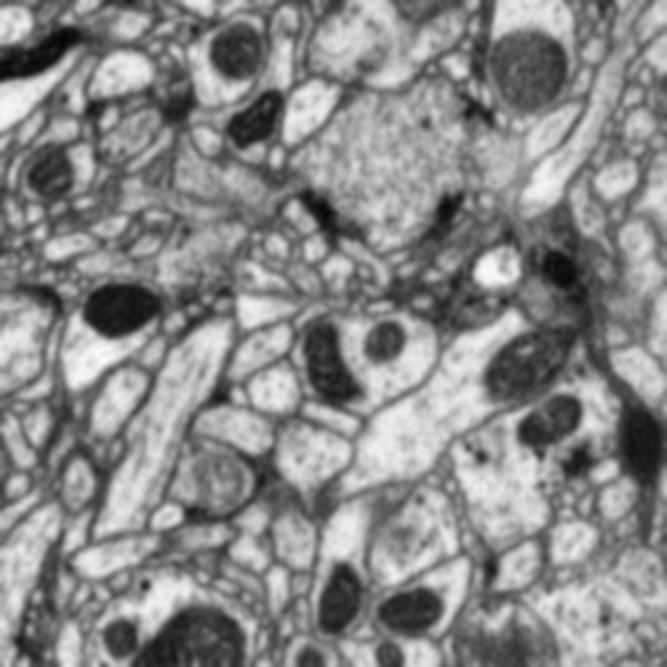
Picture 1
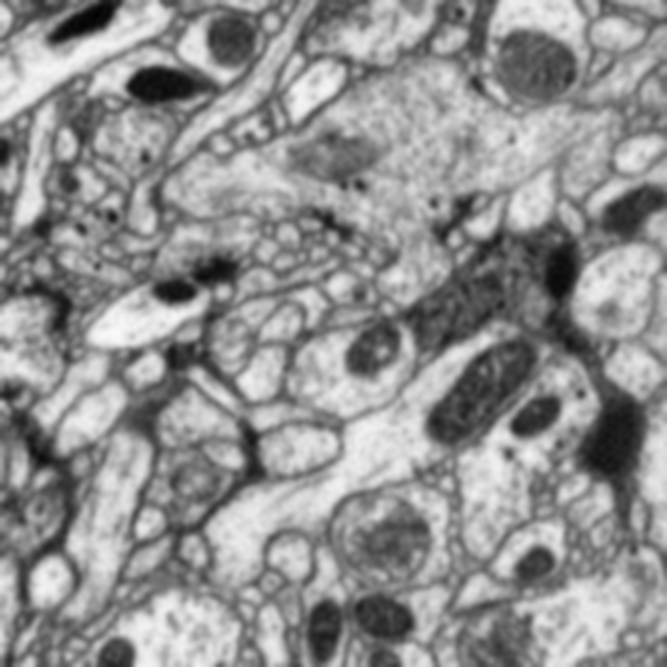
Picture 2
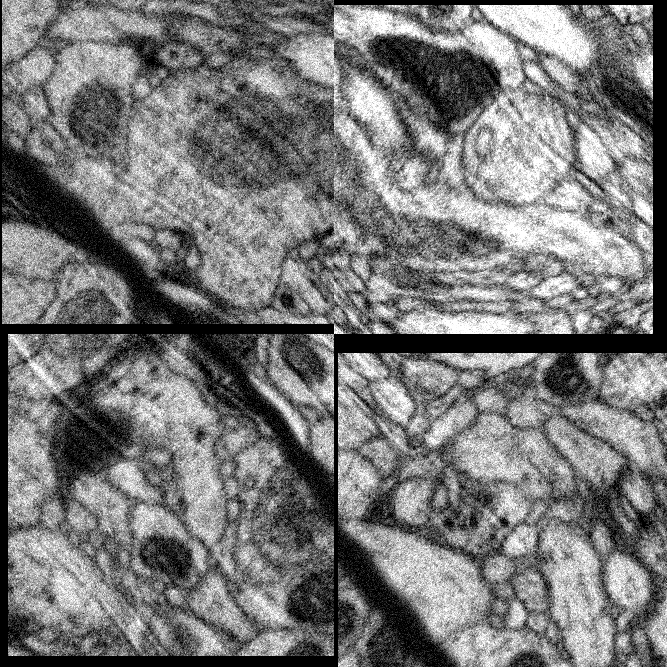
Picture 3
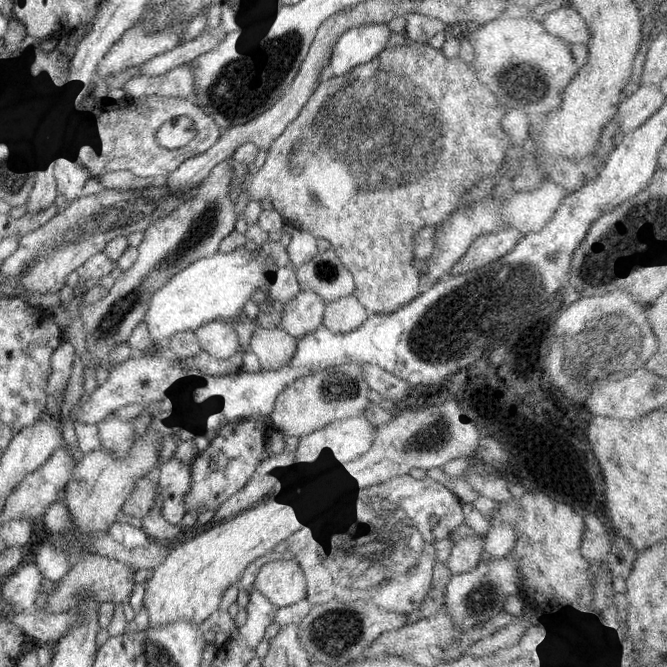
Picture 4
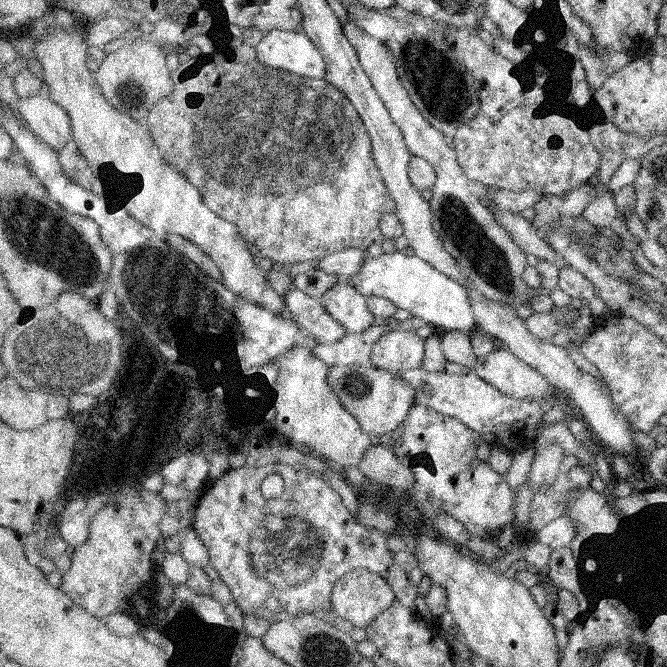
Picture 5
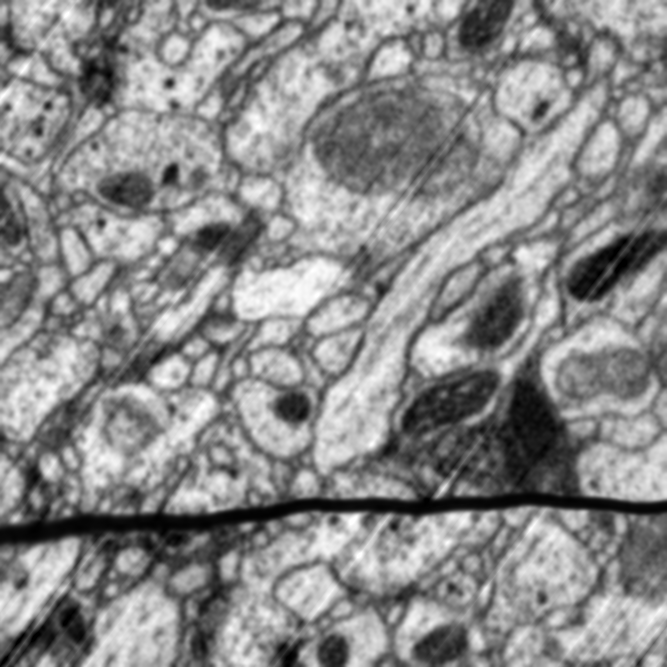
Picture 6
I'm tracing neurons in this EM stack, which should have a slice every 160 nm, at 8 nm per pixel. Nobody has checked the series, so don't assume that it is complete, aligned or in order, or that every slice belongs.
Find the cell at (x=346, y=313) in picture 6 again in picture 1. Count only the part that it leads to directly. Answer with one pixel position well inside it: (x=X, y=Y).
(x=261, y=348)

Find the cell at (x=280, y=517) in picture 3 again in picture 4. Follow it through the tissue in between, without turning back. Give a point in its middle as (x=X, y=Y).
(x=370, y=545)

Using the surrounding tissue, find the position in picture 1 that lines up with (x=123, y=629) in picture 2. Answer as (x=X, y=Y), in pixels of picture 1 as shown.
(x=129, y=617)

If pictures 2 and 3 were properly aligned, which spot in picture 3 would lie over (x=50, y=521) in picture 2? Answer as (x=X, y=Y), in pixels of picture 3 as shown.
(x=599, y=518)

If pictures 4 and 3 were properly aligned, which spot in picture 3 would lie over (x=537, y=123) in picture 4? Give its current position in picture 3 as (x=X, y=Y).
(x=96, y=166)

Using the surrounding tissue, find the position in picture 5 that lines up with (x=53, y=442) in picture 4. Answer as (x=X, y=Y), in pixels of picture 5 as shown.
(x=608, y=442)

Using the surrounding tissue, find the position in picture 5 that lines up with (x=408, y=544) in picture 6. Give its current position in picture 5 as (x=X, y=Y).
(x=257, y=563)

